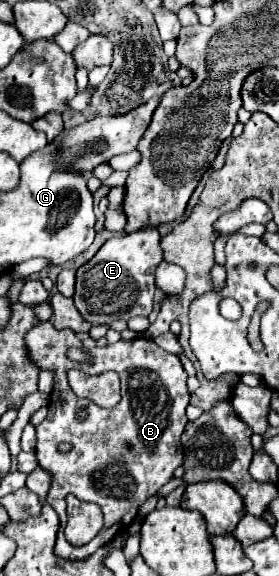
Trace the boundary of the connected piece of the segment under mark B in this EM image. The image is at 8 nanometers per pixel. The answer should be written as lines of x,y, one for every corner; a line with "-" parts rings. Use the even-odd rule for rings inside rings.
41,322
35,324
35,328
31,328
25,336
25,344
27,344
27,354
31,358
31,362
39,368
39,370
51,370
55,374
55,388
51,392
51,404
49,404
49,414
47,418
37,426
37,460
39,466
45,468
51,474
51,488
47,492
47,504
53,506
61,518
61,528
57,534
57,542
55,542
55,554
67,560
79,560
79,558
87,558
89,554
93,554
97,548
105,546
107,542
111,542
117,534
121,534
137,516
139,506
153,496
165,482
169,482
173,478
173,470
177,466
183,464
183,448
181,448
181,434
185,430
187,424
187,416
185,416
185,408
189,404
189,390
187,390
187,372
183,370
183,364
179,360
177,354
167,354
163,352
163,348
159,348
153,340
149,338
135,338
131,342
115,342
115,344
107,344
105,348
93,348
91,354
95,358
93,366
87,364
77,364
71,362
67,358
67,348
75,346
85,350
83,342
79,340
79,336
75,332
71,332
69,328
65,330
55,330
51,322
-
77,368
81,372
99,376
103,372
117,372
121,378
121,402
113,408
101,408
97,404
93,404
87,398
77,398
69,384
67,384
67,370
-
85,410
87,416
83,420
77,418
77,412
-
61,442
69,442
73,448
69,452
59,452
59,444
-
67,494
75,494
79,500
85,502
95,502
101,506
103,516
105,516
105,524
101,528
101,532
85,546
75,548
65,540
65,496

